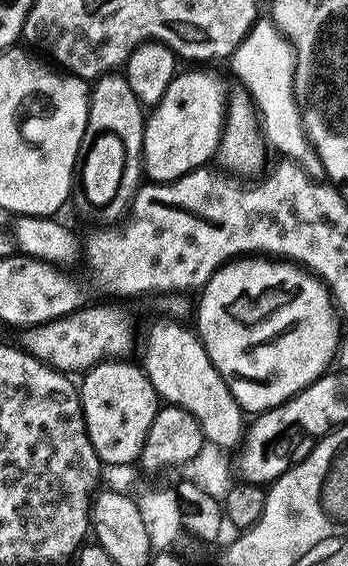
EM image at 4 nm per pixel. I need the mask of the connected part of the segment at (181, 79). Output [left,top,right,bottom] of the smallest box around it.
[143,68,230,185]

